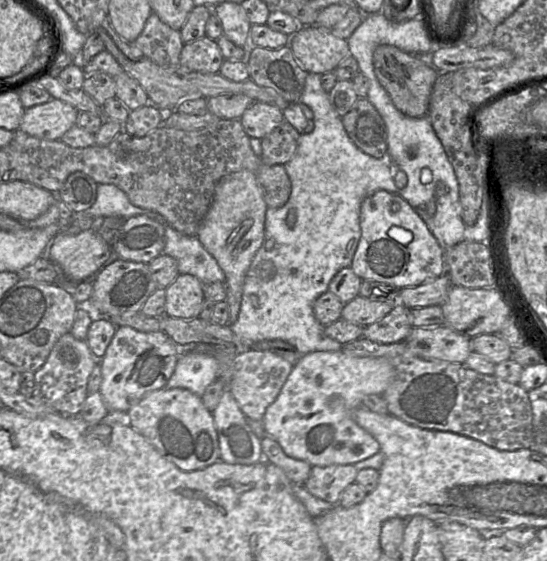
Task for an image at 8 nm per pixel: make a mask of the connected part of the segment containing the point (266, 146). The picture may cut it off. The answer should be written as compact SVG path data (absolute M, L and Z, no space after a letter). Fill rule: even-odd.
M286 120L261 139L261 161L266 165L284 165L294 155L300 133Z

